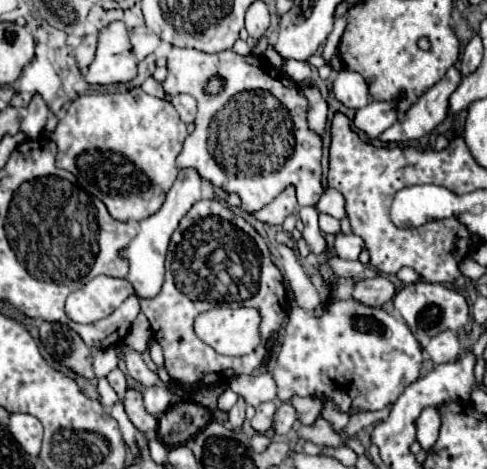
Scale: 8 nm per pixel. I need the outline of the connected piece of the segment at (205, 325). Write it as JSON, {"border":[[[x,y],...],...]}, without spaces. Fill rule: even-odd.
{"border":[[[214,308],[196,318],[196,334],[220,354],[250,354],[260,344],[260,312],[254,308]]]}

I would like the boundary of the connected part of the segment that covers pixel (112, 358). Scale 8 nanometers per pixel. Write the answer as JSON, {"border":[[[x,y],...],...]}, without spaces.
{"border":[[[114,348],[98,350],[94,356],[94,374],[96,378],[106,378],[118,366],[118,354]]]}

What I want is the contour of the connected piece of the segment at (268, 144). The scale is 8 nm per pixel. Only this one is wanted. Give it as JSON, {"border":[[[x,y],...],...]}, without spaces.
{"border":[[[194,48],[170,50],[168,76],[162,86],[168,94],[186,92],[196,98],[210,76],[222,76],[226,86],[216,100],[196,100],[196,130],[188,134],[176,166],[194,168],[202,180],[236,192],[248,214],[268,206],[288,184],[296,186],[300,206],[314,206],[322,194],[322,140],[308,130],[308,104],[298,94],[298,86],[262,56],[238,56],[232,50],[206,54]]]}

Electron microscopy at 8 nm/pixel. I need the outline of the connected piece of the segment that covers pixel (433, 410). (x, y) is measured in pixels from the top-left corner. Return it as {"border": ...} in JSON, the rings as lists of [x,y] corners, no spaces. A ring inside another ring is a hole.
{"border":[[[426,406],[418,418],[418,442],[422,450],[430,450],[438,438],[440,430],[440,412],[436,406]]]}

